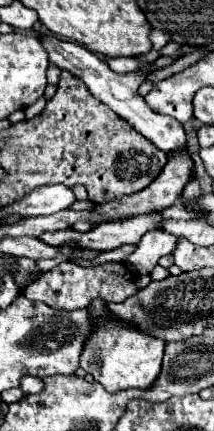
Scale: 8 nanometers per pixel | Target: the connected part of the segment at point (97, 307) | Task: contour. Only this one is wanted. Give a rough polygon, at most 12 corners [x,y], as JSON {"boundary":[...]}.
{"boundary":[[87,308],[79,366],[109,392],[149,388],[165,340]]}

